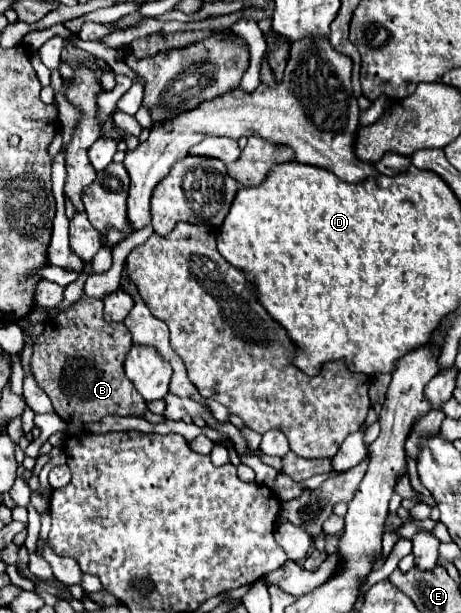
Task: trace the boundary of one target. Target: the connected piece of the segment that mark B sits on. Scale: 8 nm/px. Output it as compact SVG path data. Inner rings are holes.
M83 297L75 307L59 313L55 319L49 319L45 331L39 335L35 343L35 351L31 357L31 371L35 375L37 385L51 397L57 415L67 423L99 423L107 415L119 417L141 417L147 413L145 399L125 381L123 361L131 349L131 337L123 323L107 323L103 319L103 301Z

